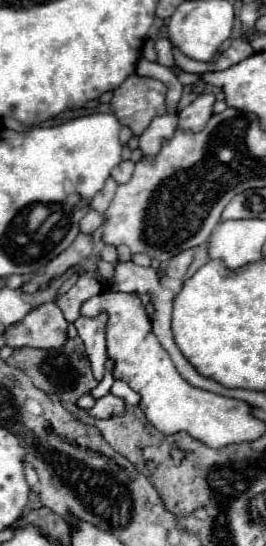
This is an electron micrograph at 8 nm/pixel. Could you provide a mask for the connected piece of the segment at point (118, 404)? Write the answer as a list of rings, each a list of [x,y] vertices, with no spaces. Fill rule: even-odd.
[[[108,394],[104,398],[98,398],[94,408],[90,408],[90,414],[96,418],[112,418],[124,414],[124,410],[126,410],[126,402],[114,394]]]

